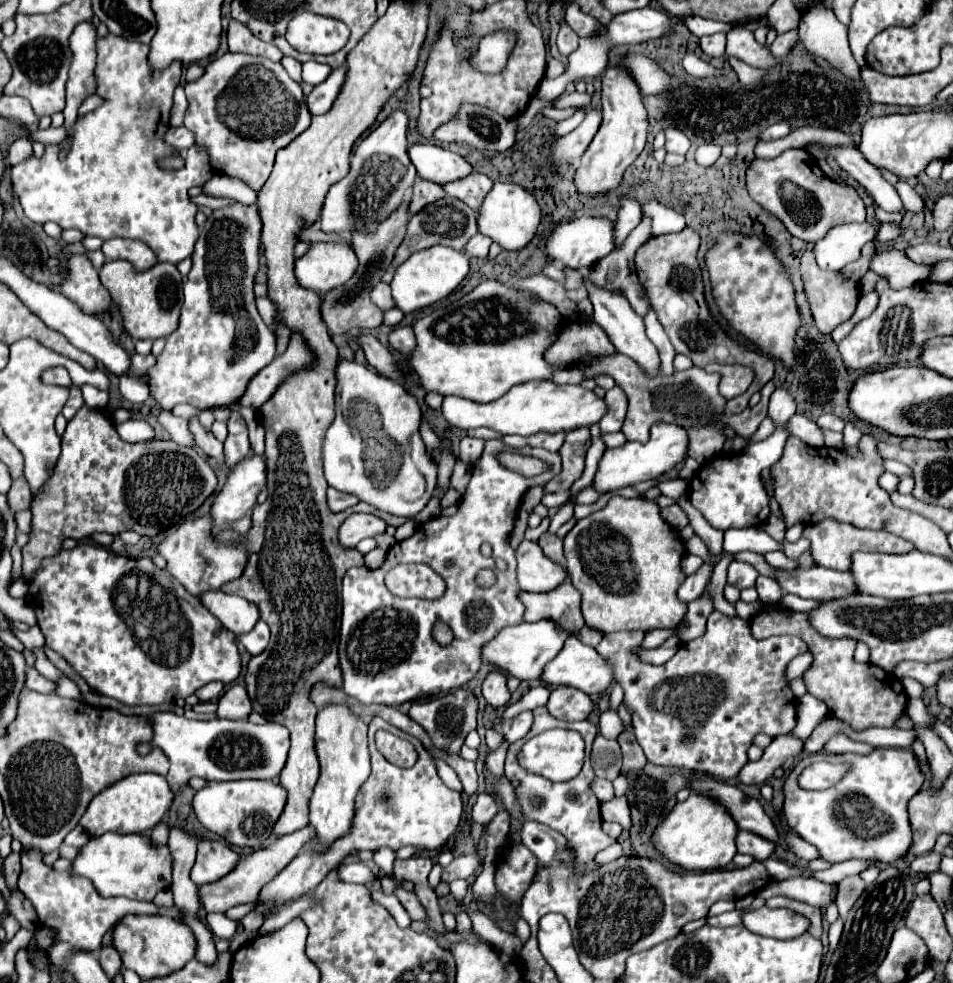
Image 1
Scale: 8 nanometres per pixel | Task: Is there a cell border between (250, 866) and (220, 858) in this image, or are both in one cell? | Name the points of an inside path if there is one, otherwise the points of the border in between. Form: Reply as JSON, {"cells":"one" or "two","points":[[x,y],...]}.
{"cells":"two","points":[[198,887],[217,882],[220,878],[227,876],[238,865],[241,857]]}

